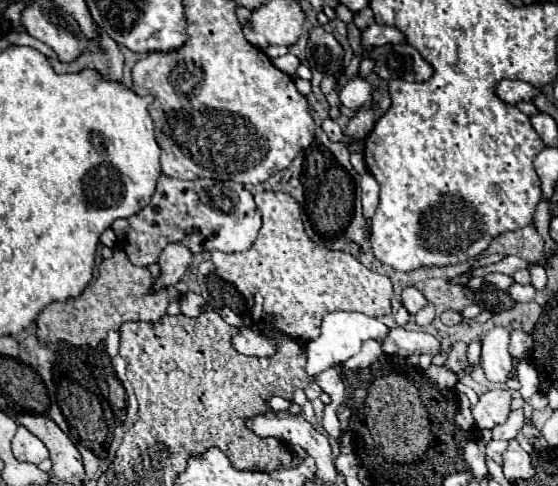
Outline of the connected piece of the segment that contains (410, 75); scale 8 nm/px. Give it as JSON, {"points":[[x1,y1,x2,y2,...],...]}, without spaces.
{"points":[[349,24,347,30,349,30,349,44,353,48,353,54,375,60,373,72,379,78,383,80,399,78,405,82,425,82,431,78,433,68,421,58,421,54,413,46,401,42,401,44,365,50,365,46,361,46,361,42,357,40,359,28,355,28,355,24]]}

